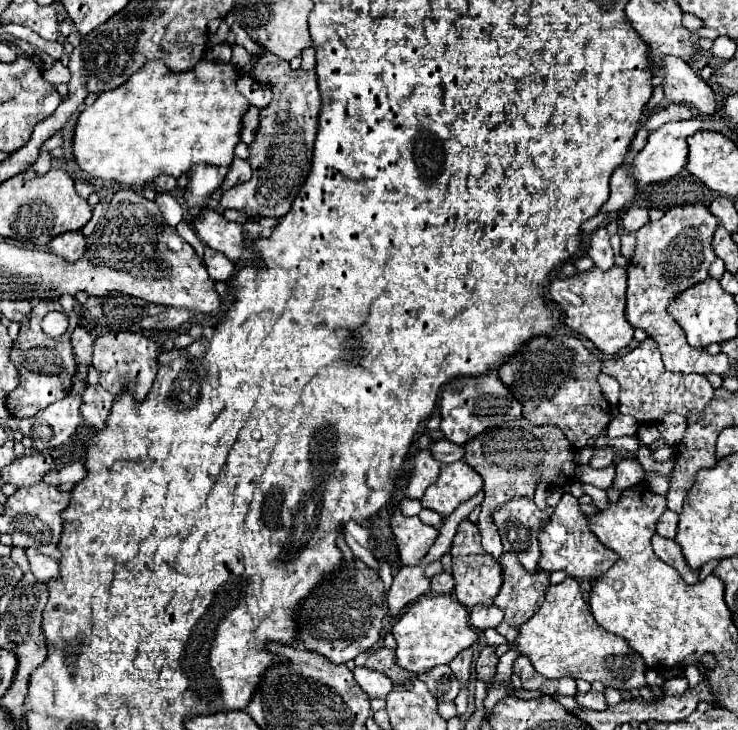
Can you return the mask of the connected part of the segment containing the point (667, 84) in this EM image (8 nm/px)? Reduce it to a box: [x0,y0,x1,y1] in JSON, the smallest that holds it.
[651,58,717,116]

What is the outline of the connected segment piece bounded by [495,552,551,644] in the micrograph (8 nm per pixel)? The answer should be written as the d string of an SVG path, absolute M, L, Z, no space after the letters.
M503 552L501 558L499 558L499 564L503 568L503 586L495 598L495 604L505 612L505 618L503 622L497 626L497 632L501 636L507 638L509 644L513 644L519 636L519 628L535 614L535 608L541 606L543 598L545 598L545 592L549 588L549 572L545 570L537 570L537 572L527 572L523 568L523 564L519 562L517 554L513 552Z

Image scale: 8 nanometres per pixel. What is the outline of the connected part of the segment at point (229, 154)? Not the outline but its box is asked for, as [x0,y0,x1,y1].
[73,60,249,186]

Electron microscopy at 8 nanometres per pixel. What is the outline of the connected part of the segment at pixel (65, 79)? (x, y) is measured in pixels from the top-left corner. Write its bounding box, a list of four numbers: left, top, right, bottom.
[43,60,71,84]

